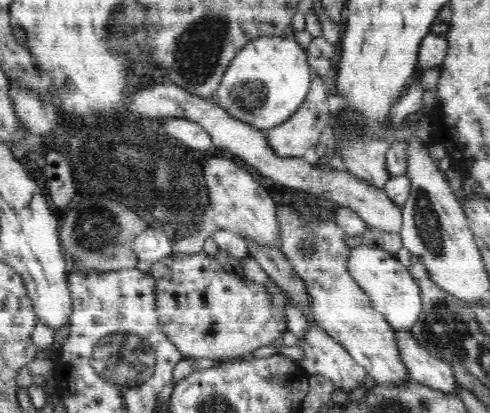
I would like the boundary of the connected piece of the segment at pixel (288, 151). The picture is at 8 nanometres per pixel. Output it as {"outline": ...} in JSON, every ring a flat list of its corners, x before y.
{"outline":[[316,75,312,77,312,83,301,107,284,124,278,125,265,131,268,144,278,156,302,157,310,147,315,147,323,137,324,131,330,127,334,116,330,114,328,106,328,85,324,84,324,79]]}

